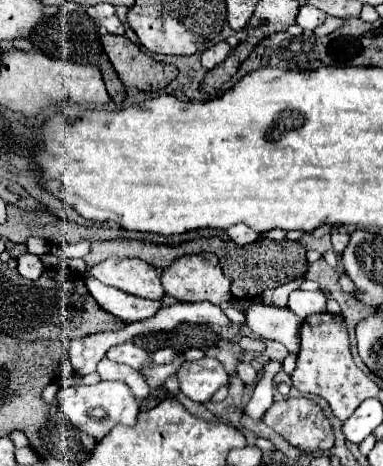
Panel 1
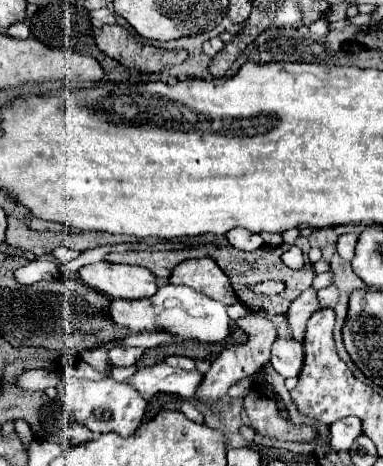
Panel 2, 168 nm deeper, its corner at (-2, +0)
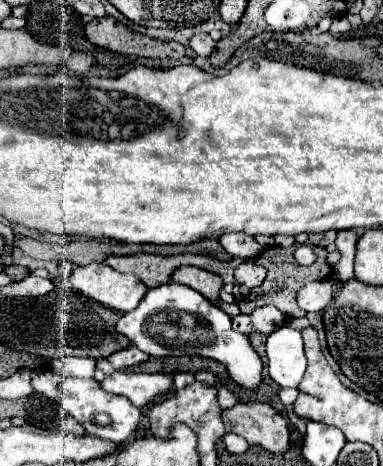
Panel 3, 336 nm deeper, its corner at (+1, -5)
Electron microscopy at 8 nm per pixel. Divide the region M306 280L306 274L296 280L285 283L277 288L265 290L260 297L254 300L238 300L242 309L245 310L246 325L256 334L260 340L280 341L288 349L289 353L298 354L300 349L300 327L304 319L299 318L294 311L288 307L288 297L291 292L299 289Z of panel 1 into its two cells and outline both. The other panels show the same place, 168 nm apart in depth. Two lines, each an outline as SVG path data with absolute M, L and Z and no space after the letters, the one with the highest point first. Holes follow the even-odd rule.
M303 274L298 279L290 281L289 284L285 283L277 288L265 290L260 297L257 297L254 300L238 300L238 302L243 310L247 310L253 303L265 303L275 307L286 307L288 306L288 297L291 292L299 289L299 286L305 280L306 274Z
M253 303L245 310L246 325L260 340L280 341L289 353L298 354L300 349L300 327L304 319L299 318L290 307L275 307L265 303Z

